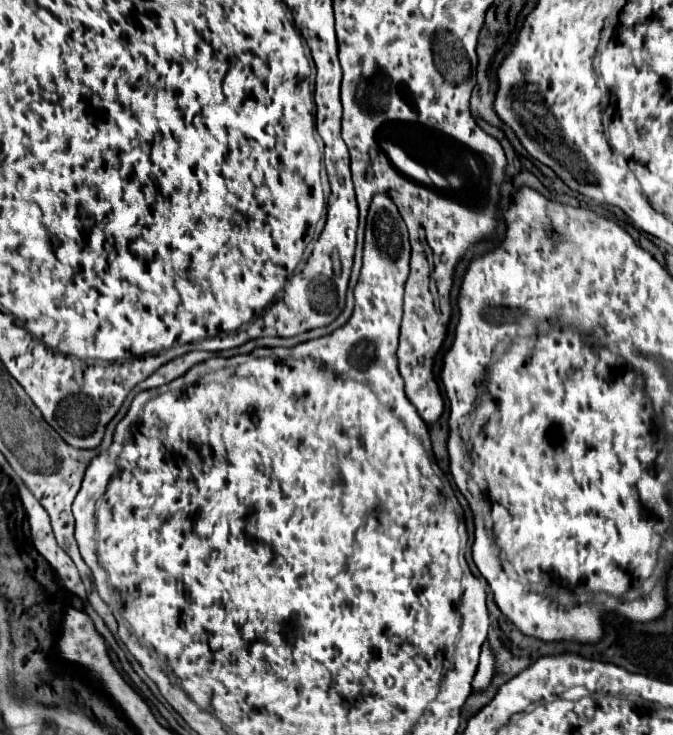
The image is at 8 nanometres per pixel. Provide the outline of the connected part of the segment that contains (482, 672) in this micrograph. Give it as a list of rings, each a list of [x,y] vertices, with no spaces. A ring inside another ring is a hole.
[[[488,644],[482,646],[482,654],[480,654],[480,666],[478,666],[478,672],[474,676],[474,682],[472,682],[472,688],[474,690],[482,690],[490,684],[492,680],[492,674],[494,674],[494,654],[490,650]]]

